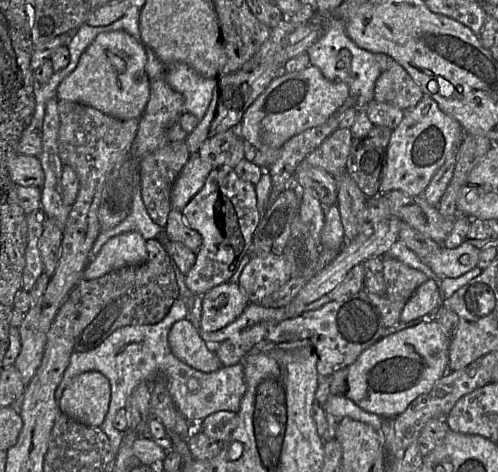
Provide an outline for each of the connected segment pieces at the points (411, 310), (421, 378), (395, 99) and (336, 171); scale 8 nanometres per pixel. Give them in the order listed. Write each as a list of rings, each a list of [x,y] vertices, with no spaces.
[[[434,279],[421,284],[407,301],[400,315],[400,322],[410,322],[419,317],[432,315],[442,305],[439,288]]]
[[[433,318],[382,337],[352,364],[332,374],[330,393],[349,398],[363,410],[383,418],[395,418],[448,372],[450,341]]]
[[[394,61],[378,77],[373,99],[407,111],[416,107],[423,97],[421,87],[399,63]]]
[[[338,128],[319,147],[308,154],[302,162],[332,174],[336,180],[346,171],[346,161],[353,136],[349,128]]]

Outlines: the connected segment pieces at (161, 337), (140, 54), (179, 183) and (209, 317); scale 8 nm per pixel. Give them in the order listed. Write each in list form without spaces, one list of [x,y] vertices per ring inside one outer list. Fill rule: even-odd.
[[[179,296],[159,323],[118,328],[98,347],[87,352],[74,350],[72,353],[70,363],[56,389],[56,400],[59,403],[64,390],[76,376],[87,371],[98,371],[105,375],[110,381],[111,399],[107,415],[100,427],[108,436],[114,455],[117,455],[126,433],[115,428],[115,415],[117,411],[126,407],[127,399],[141,382],[153,384],[158,376],[164,376],[168,380],[169,391],[178,410],[193,424],[198,424],[218,411],[237,413],[240,410],[241,401],[246,392],[243,363],[222,366],[214,372],[203,372],[173,355],[168,343],[169,331],[174,323],[185,319],[187,314],[188,309],[183,298]]]
[[[123,30],[103,32],[81,54],[77,67],[56,91],[58,100],[90,105],[121,120],[139,119],[150,98],[144,46]]]
[[[199,153],[191,155],[173,185],[171,193],[172,208],[182,211],[203,188],[212,170],[214,170],[212,165],[203,161]]]
[[[238,283],[217,285],[202,295],[201,329],[215,332],[234,322],[249,304]]]

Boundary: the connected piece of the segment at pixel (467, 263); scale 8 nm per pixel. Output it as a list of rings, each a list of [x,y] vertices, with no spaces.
[[[467,240],[454,249],[441,244],[422,261],[442,278],[457,278],[477,267],[480,249]]]

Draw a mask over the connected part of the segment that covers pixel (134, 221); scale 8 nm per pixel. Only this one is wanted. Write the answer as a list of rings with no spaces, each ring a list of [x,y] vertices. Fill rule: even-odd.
[[[137,168],[136,187],[133,192],[130,214],[115,227],[100,232],[92,247],[91,255],[97,255],[109,239],[120,234],[127,232],[138,232],[145,240],[148,240],[157,238],[164,228],[165,227],[157,225],[147,212],[144,201],[142,199],[140,174],[139,168]]]

